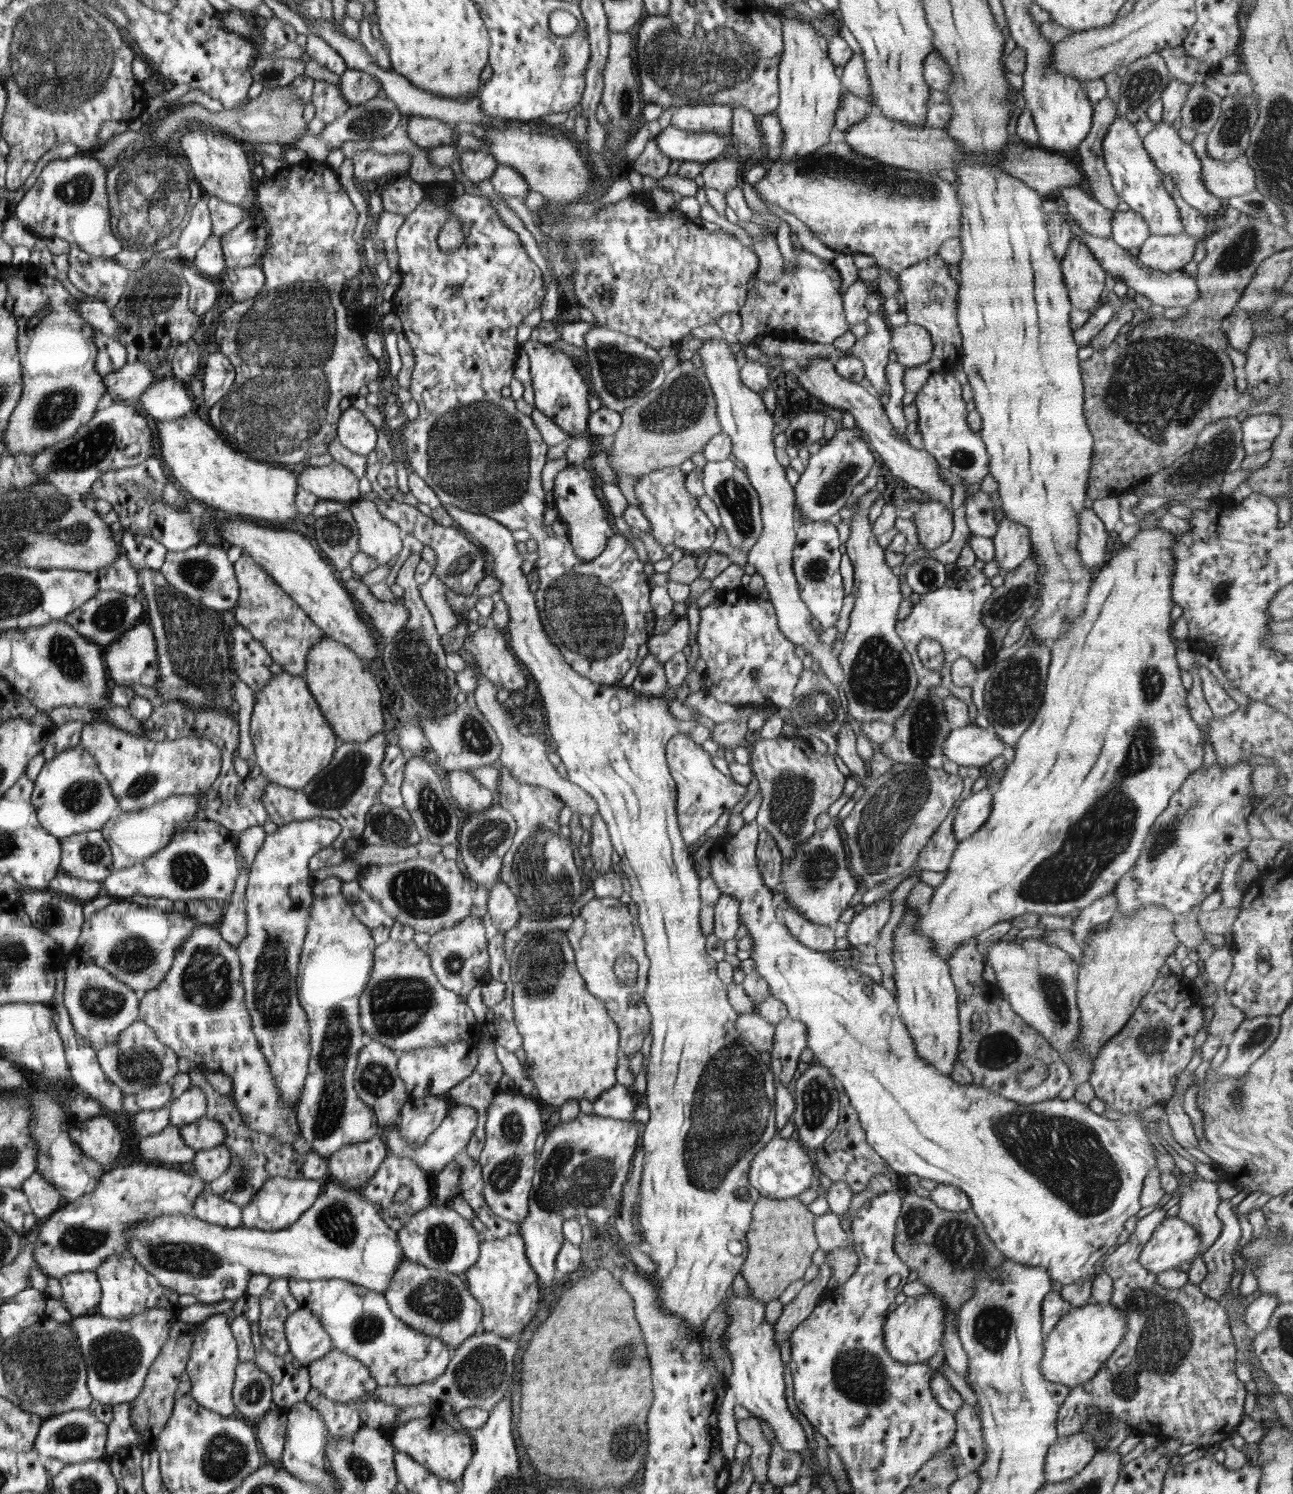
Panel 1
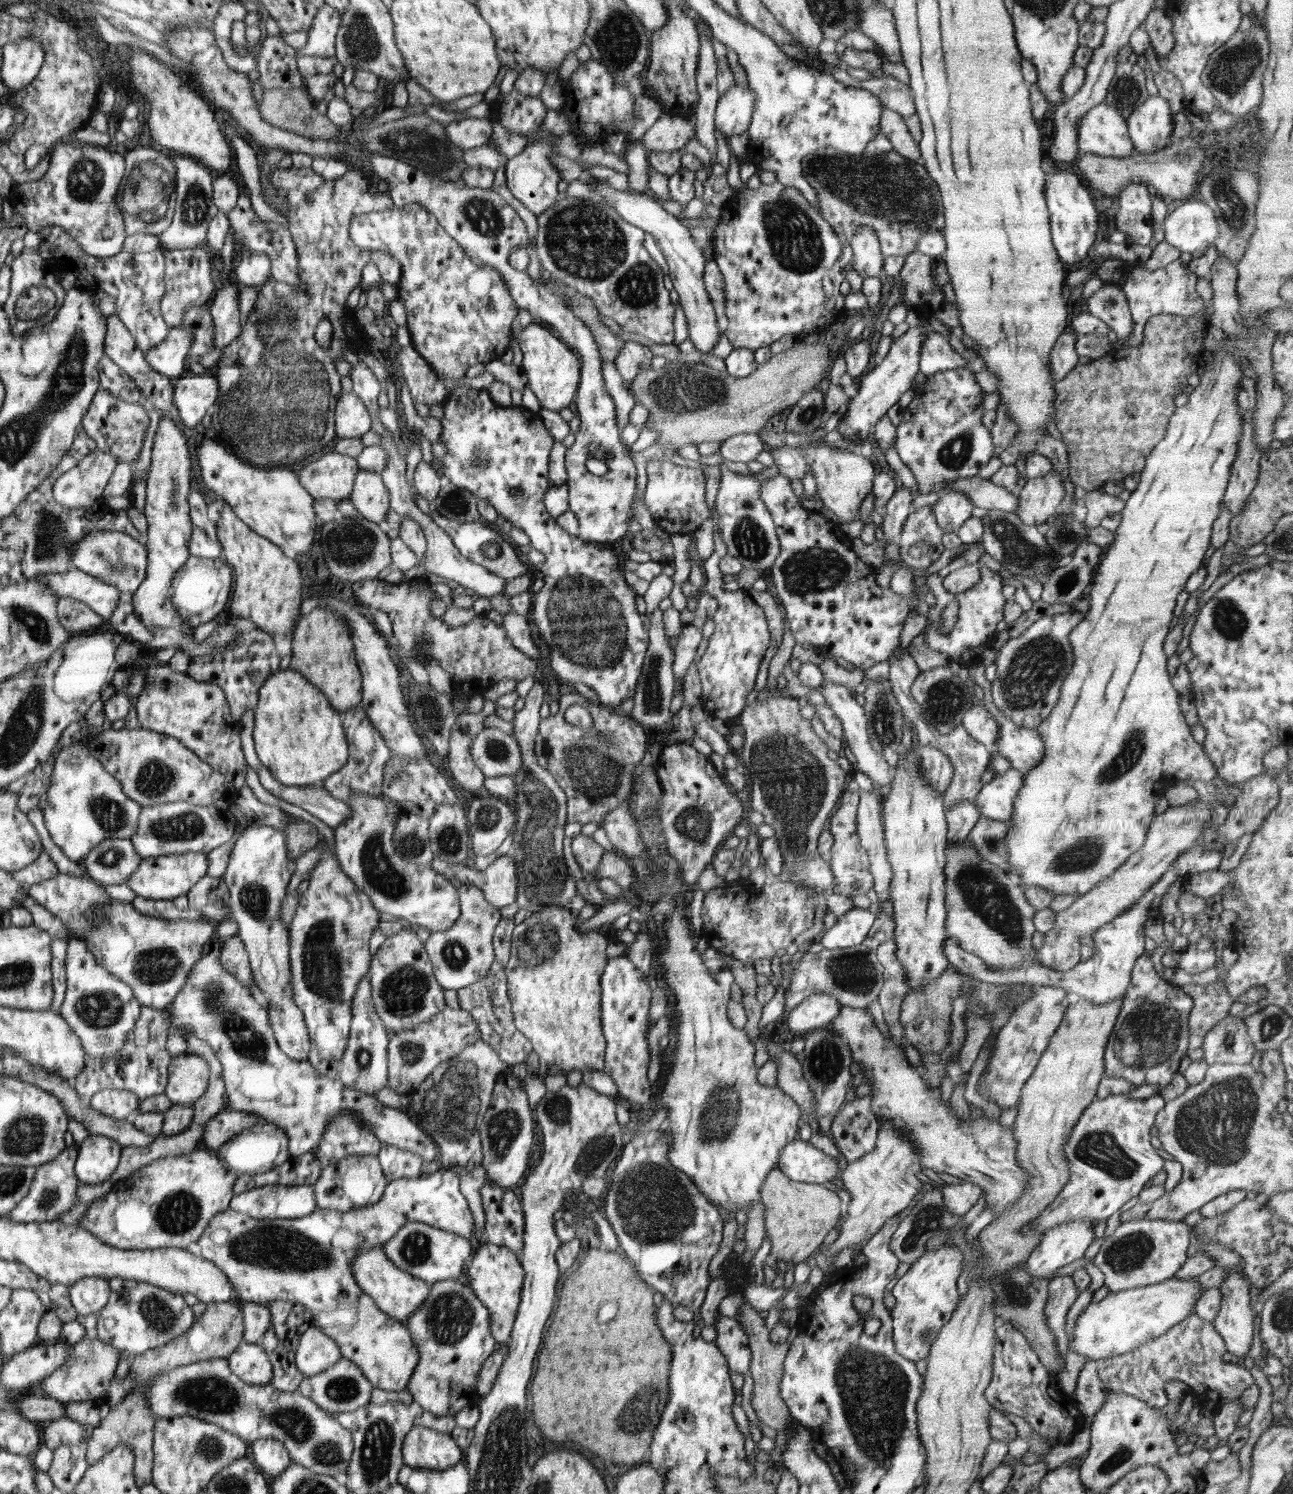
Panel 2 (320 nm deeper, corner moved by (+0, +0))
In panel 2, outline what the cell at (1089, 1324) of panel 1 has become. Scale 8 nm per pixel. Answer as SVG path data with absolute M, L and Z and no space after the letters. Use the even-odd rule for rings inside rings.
M1169 1278L1158 1284L1108 1293L1100 1302L1091 1302L1076 1321L1069 1348L1089 1361L1130 1352L1161 1337L1193 1314L1203 1286L1197 1278Z

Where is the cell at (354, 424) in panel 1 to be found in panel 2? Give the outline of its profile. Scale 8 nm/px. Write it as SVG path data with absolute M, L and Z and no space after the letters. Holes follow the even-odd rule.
M353 390L342 392L335 408L340 439L358 438L370 430L370 412Z

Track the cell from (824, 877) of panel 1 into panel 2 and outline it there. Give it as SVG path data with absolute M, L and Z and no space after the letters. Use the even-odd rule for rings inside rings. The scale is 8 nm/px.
M845 790L842 798L837 802L832 816L828 820L828 828L833 836L831 848L832 856L828 858L833 872L834 885L832 889L836 894L843 894L848 898L854 898L858 894L867 894L873 888L873 876L870 868L868 853L861 845L857 833L857 808L860 801L860 792Z

